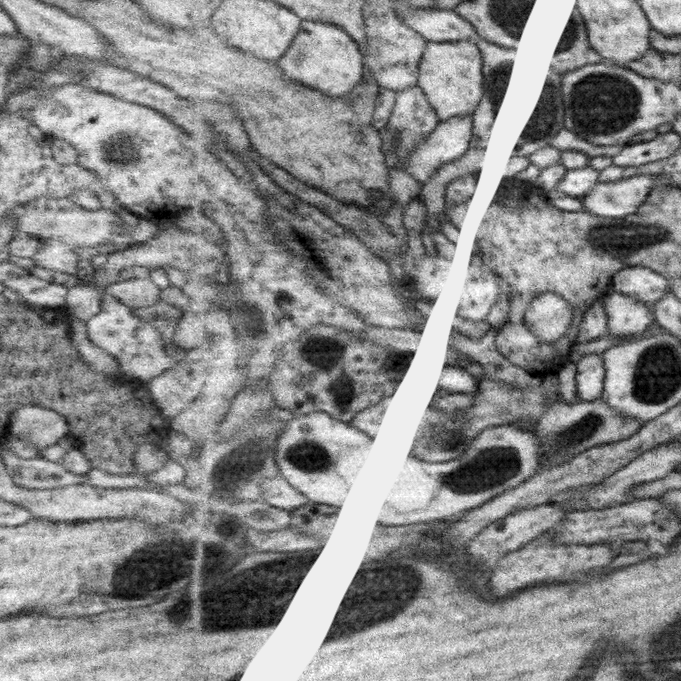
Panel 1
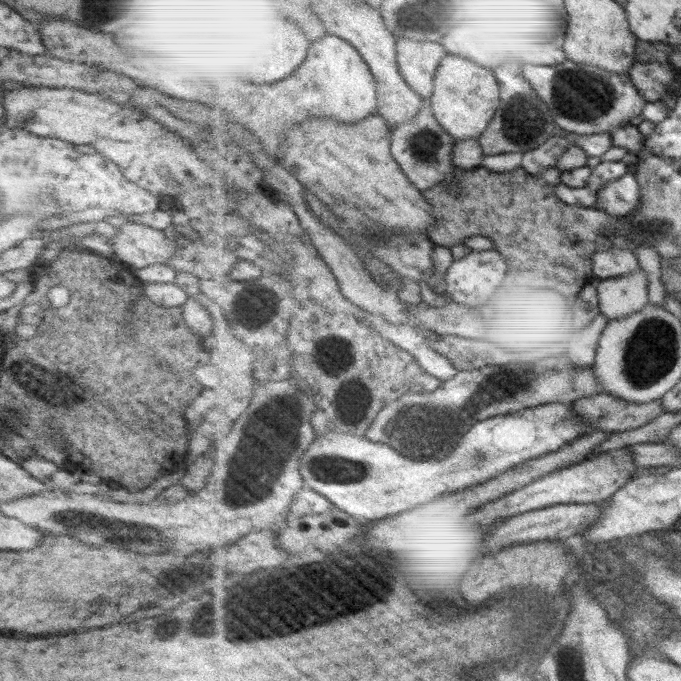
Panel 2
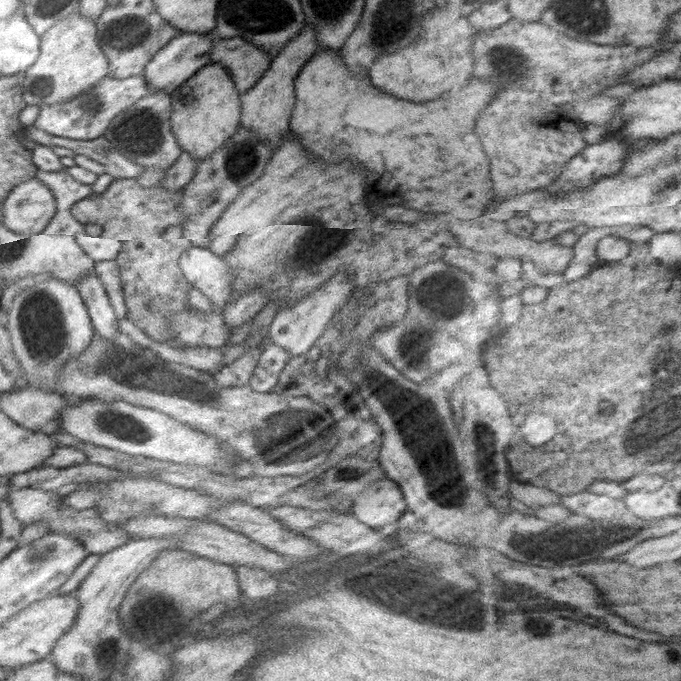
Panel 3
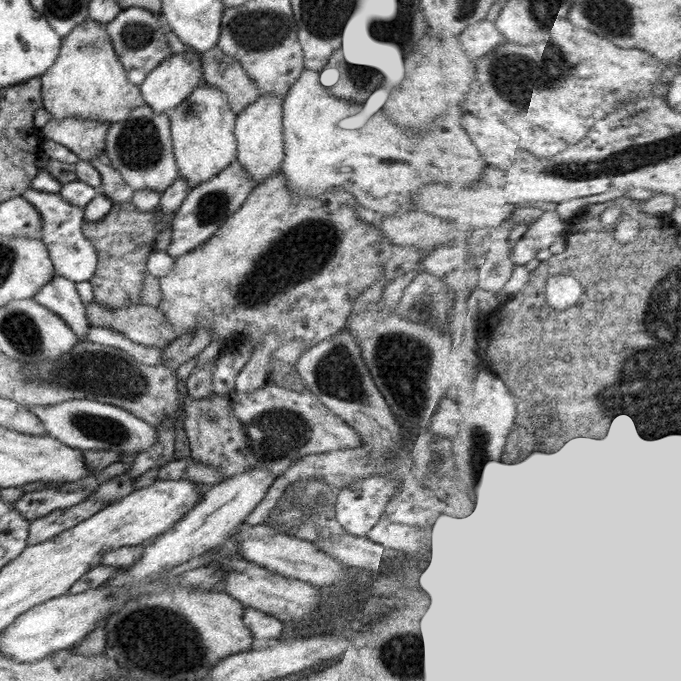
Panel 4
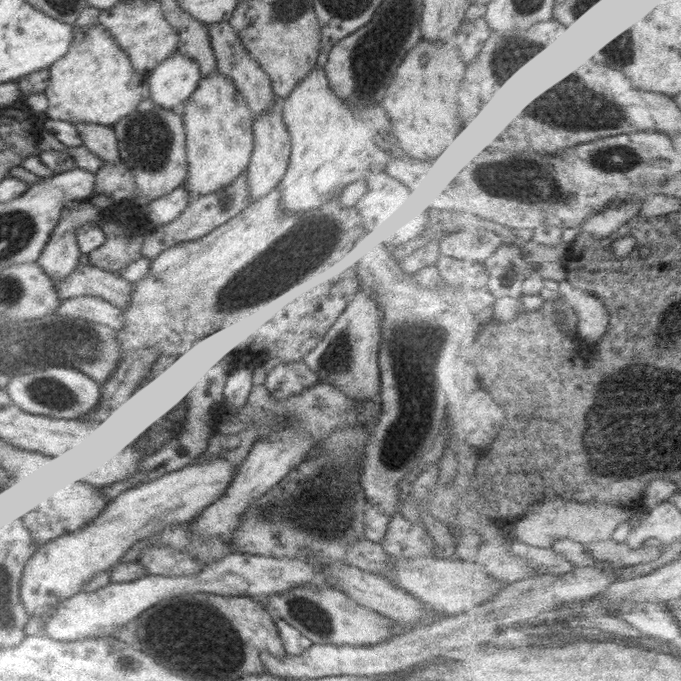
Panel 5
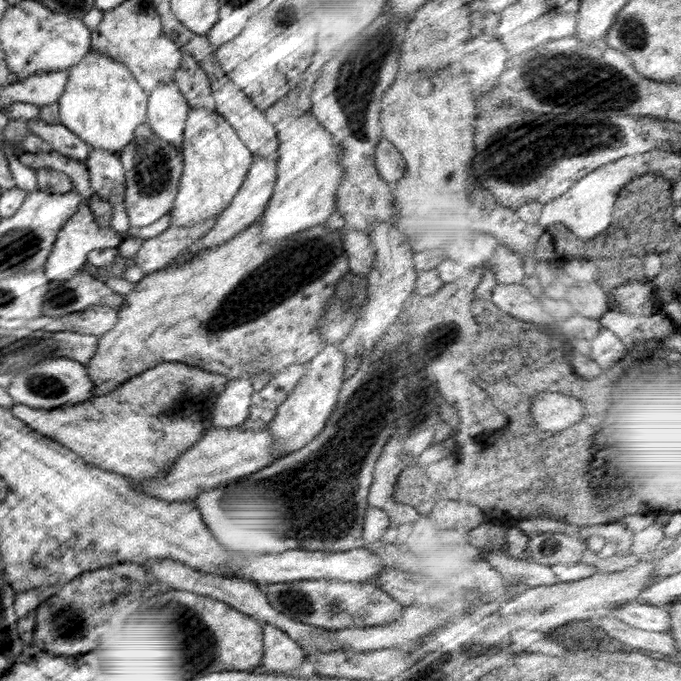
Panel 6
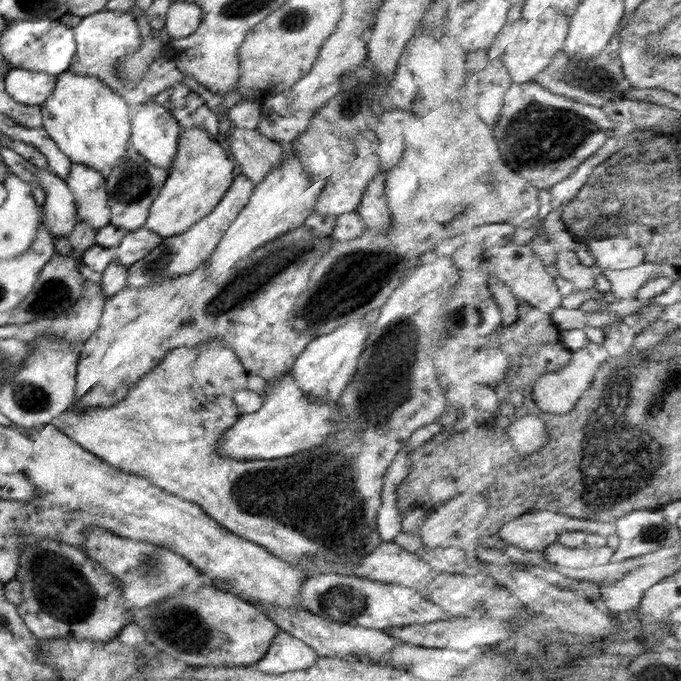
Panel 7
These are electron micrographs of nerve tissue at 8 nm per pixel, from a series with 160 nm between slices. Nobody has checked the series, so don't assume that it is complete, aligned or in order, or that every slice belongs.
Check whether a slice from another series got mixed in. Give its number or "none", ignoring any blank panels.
none

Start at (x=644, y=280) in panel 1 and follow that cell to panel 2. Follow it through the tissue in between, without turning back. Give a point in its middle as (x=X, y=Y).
(x=617, y=263)

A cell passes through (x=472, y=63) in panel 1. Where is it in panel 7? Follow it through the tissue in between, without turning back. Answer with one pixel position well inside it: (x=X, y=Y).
(x=202, y=173)

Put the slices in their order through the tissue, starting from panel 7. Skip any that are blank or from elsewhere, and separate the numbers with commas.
7, 6, 5, 4, 3, 2, 1

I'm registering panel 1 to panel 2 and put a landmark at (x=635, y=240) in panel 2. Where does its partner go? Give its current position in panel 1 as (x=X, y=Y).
(x=644, y=244)

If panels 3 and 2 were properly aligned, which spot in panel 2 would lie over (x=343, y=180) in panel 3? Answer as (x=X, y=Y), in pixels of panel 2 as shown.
(x=325, y=178)

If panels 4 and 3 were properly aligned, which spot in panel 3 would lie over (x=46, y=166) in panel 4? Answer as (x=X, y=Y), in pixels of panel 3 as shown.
(x=42, y=157)

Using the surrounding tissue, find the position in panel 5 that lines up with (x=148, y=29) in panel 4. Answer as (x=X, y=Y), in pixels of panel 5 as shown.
(x=158, y=11)

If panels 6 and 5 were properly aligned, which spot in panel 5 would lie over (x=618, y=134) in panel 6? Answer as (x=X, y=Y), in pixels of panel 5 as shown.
(x=620, y=152)

